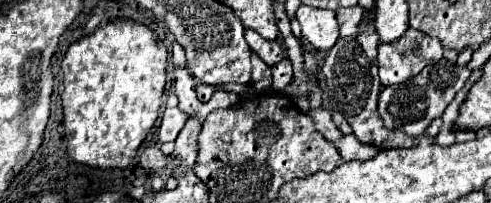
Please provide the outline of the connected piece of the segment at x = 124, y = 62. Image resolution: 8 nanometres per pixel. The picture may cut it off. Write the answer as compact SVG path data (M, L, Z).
M114 19L98 25L92 35L72 43L62 59L64 73L64 135L68 141L68 155L92 167L128 167L140 143L146 139L158 119L158 109L166 85L166 57L168 51L160 37L142 23L132 19Z

